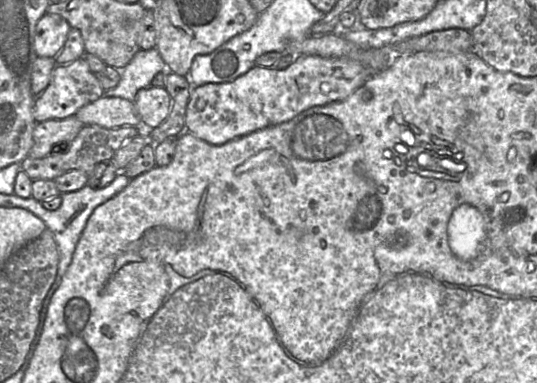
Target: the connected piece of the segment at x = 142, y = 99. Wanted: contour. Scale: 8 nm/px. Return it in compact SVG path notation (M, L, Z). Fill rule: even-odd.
M150 85L138 91L134 104L143 132L153 131L168 117L173 99L163 87Z

